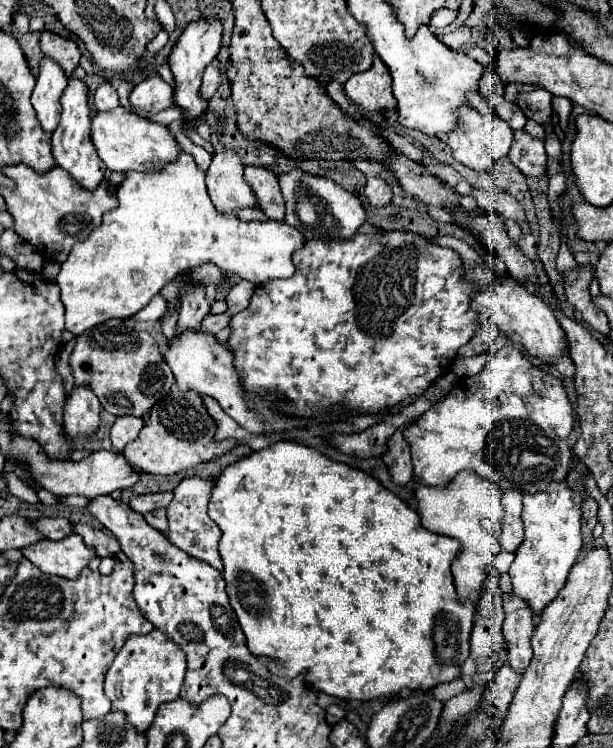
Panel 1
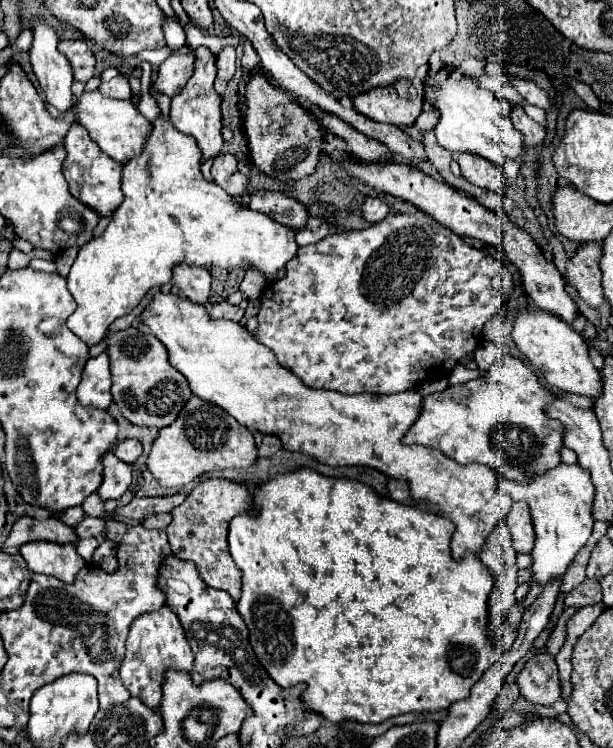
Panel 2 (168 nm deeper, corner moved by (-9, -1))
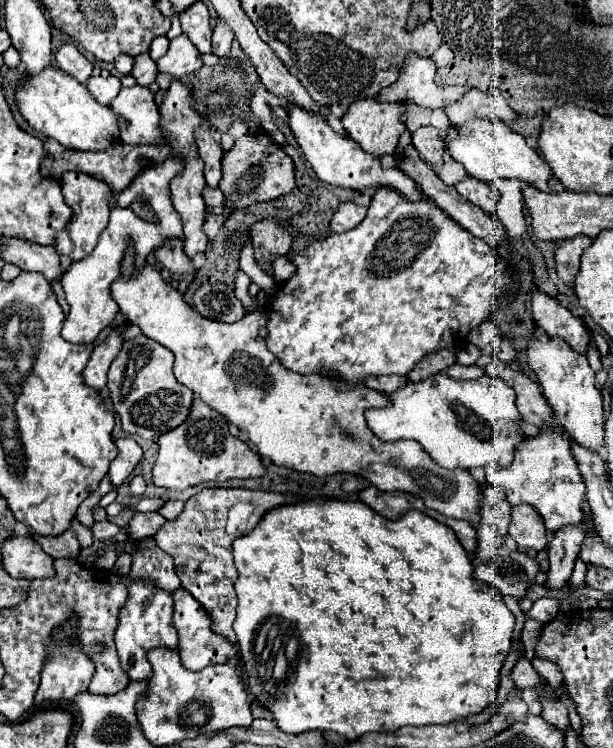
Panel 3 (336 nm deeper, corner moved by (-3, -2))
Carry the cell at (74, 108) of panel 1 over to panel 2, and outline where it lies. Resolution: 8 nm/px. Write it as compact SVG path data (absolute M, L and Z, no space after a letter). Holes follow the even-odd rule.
M80 123L70 125L64 139L64 149L68 153L64 161L64 177L70 185L70 193L94 211L98 211L102 217L110 215L124 199L120 191L122 167L118 163L112 163L112 159L108 159L108 155L104 155L100 147L96 147L96 143L90 139L88 131Z

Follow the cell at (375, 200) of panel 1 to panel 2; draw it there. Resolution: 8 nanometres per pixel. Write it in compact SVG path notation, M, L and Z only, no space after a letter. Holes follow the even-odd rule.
M368 197L364 201L364 205L362 205L362 211L364 211L364 219L368 219L370 223L378 223L378 221L382 221L388 215L390 207L380 197Z

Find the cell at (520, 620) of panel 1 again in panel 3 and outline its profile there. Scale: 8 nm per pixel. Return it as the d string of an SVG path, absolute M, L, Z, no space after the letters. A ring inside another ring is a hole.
M540 698L542 706L544 706L544 712L542 712L542 718L546 722L550 722L552 726L556 726L558 730L566 732L570 728L570 720L568 720L568 708L562 704L562 702L554 702L554 700L546 700L546 698Z

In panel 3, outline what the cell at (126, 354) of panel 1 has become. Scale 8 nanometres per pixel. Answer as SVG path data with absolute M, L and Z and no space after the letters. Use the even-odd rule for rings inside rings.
M136 336L124 342L120 354L108 370L106 384L114 410L120 414L124 432L144 440L156 440L178 428L190 416L194 392L176 380L172 374L172 364L174 354L148 336Z

